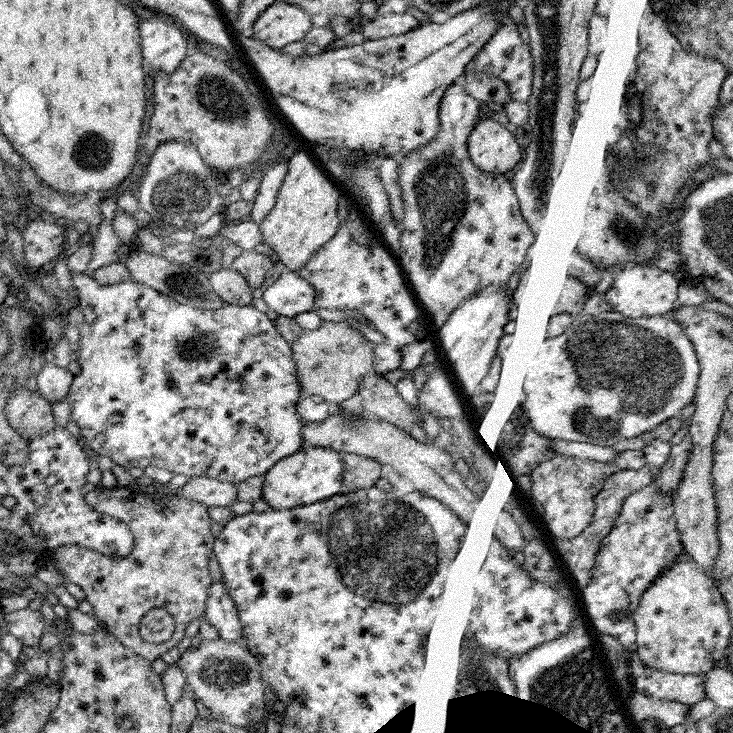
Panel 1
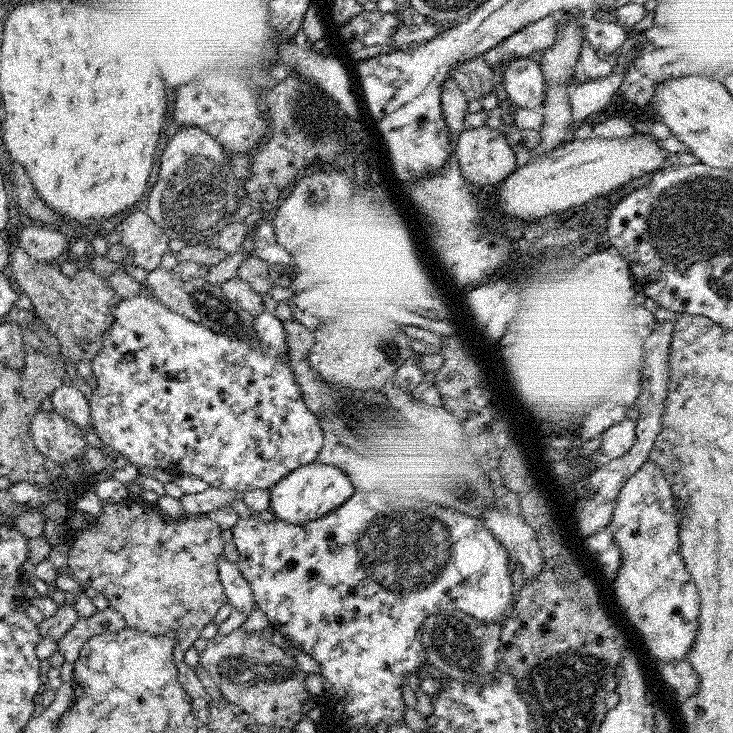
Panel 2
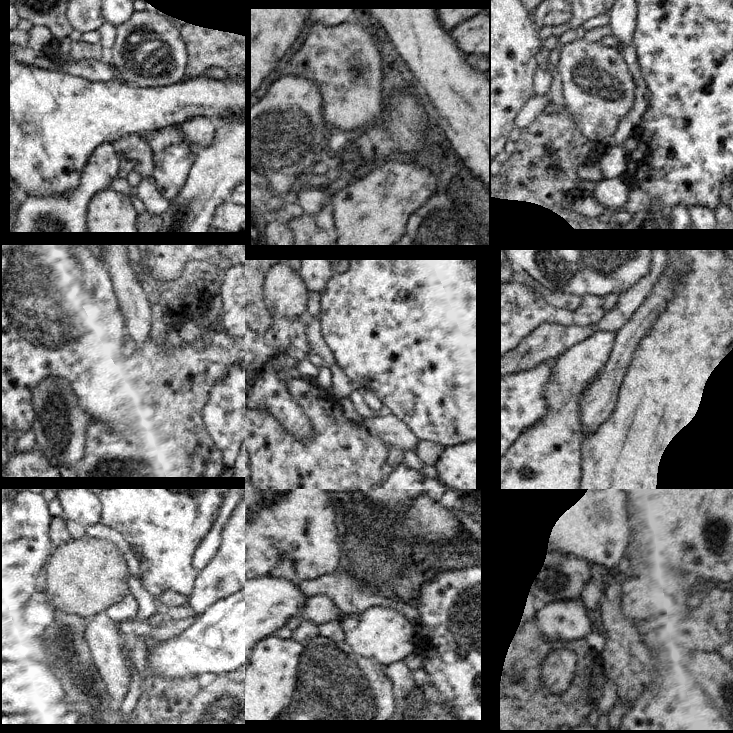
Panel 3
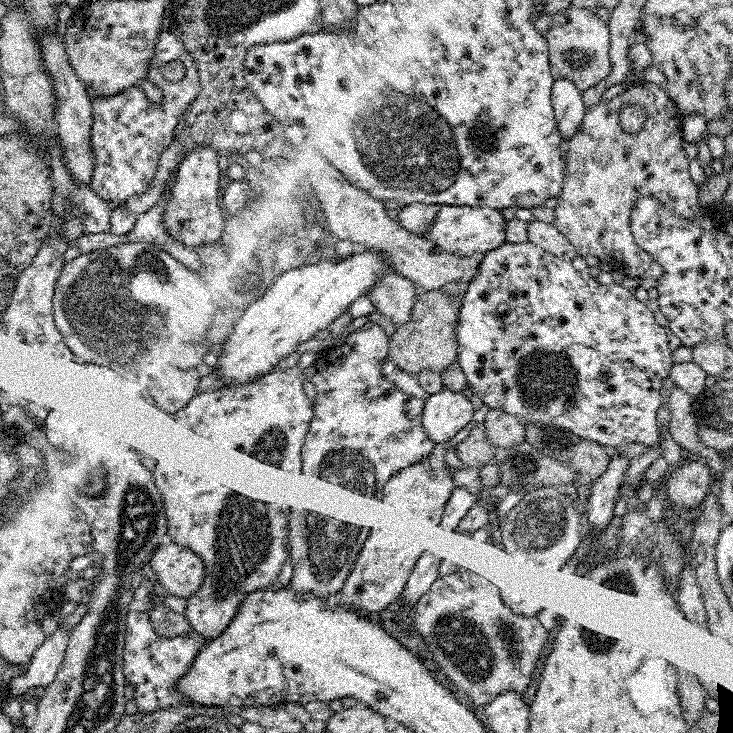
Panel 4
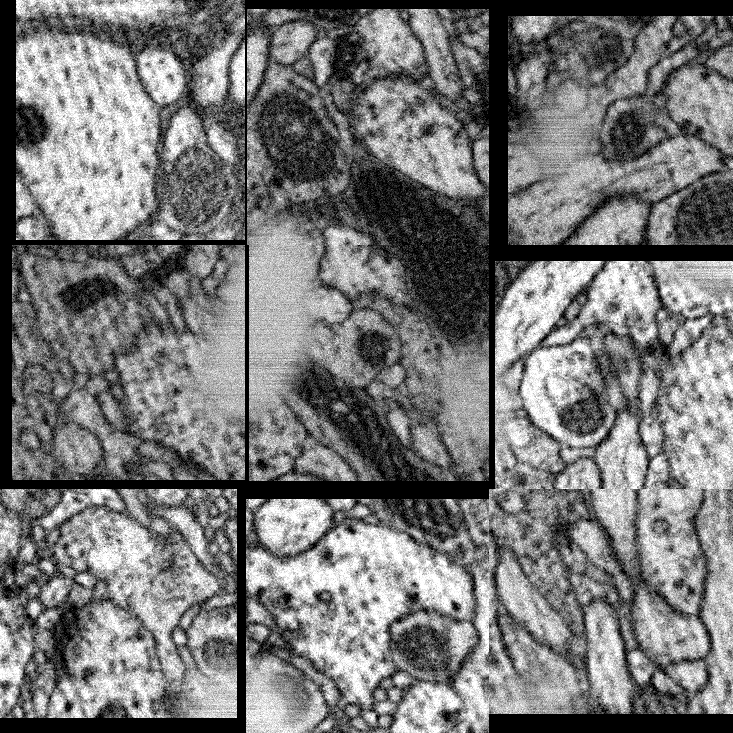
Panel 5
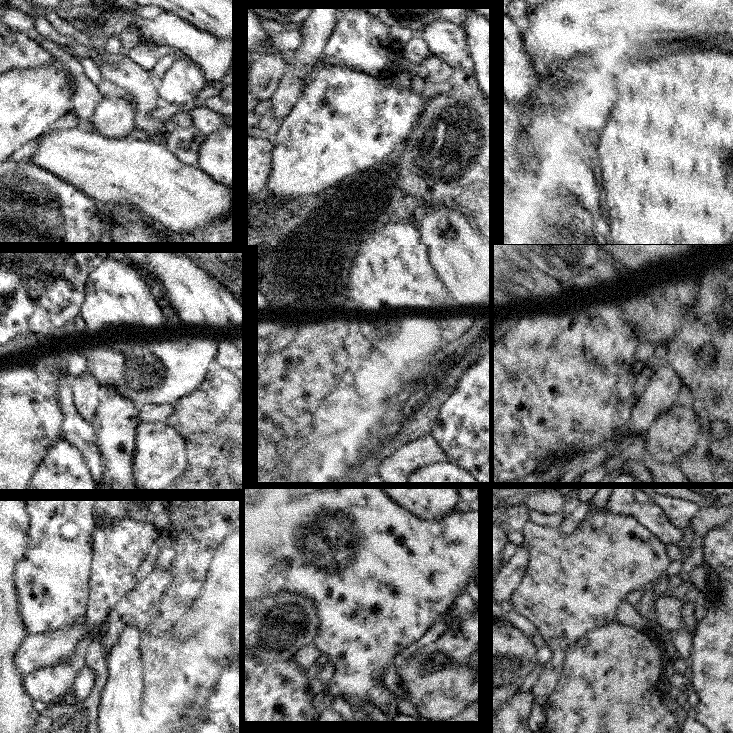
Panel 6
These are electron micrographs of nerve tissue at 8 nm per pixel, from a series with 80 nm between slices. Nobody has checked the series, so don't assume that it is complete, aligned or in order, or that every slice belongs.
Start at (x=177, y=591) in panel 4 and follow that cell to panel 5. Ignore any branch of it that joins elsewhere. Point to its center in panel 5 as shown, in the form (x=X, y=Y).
(x=514, y=167)

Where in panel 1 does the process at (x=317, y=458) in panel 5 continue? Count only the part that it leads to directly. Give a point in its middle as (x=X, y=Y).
(x=361, y=473)

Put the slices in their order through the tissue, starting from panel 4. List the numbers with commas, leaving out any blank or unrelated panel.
4, 1, 3, 2, 6, 5

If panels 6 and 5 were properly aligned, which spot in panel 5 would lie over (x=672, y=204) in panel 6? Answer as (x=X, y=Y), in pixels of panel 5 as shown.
(x=90, y=155)

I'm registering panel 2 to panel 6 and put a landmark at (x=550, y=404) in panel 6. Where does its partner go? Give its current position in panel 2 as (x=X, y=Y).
(x=189, y=417)

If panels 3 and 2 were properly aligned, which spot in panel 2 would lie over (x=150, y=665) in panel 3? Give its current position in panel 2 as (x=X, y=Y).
(x=464, y=398)

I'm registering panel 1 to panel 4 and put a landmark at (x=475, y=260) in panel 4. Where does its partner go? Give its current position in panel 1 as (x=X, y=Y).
(x=297, y=442)

